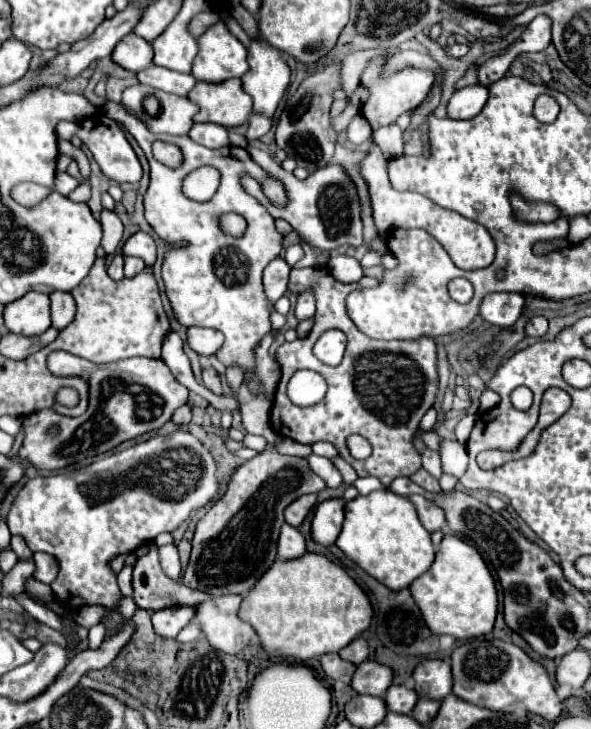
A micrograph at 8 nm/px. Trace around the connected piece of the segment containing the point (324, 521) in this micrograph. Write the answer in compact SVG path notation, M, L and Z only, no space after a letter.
M325 500L315 508L311 520L311 538L321 546L335 544L343 524L343 500Z

